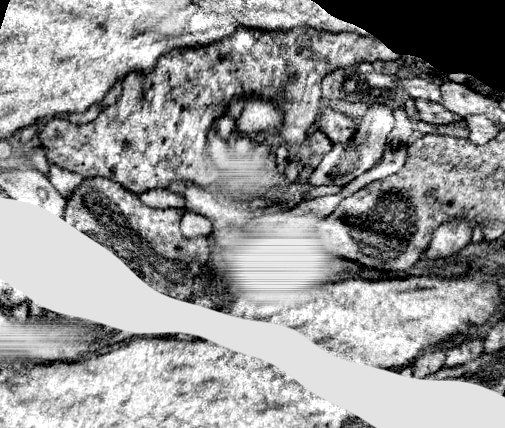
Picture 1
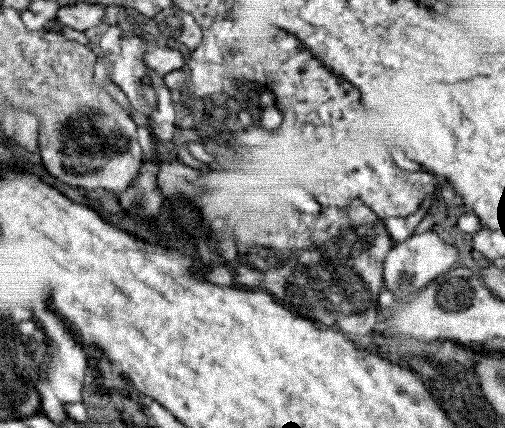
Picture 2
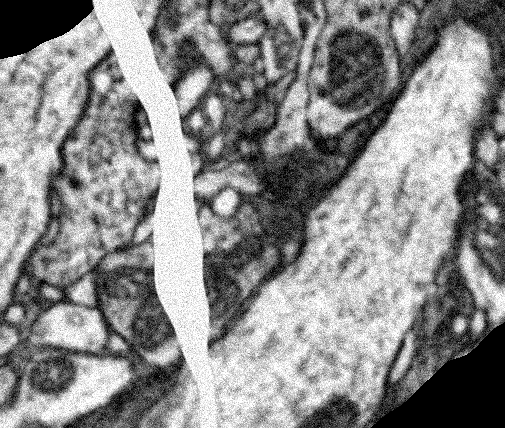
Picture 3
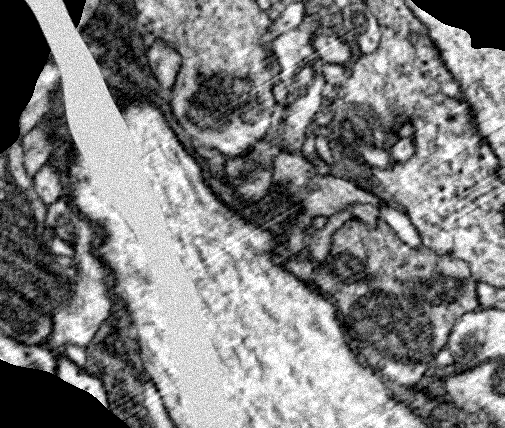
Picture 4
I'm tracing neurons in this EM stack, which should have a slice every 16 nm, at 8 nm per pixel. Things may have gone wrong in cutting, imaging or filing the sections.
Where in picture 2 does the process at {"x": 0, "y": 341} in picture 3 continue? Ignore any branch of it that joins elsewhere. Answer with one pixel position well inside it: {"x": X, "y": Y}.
{"x": 494, "y": 244}

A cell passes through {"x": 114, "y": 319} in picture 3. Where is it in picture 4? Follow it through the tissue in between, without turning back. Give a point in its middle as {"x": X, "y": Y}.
{"x": 403, "y": 301}

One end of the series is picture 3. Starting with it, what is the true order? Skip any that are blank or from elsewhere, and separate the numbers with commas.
3, 1, 2, 4

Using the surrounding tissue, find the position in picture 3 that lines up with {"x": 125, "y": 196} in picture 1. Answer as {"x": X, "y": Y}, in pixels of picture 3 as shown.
{"x": 126, "y": 253}

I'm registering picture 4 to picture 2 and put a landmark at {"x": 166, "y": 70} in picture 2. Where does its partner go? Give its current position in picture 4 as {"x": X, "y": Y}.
{"x": 333, "y": 60}

